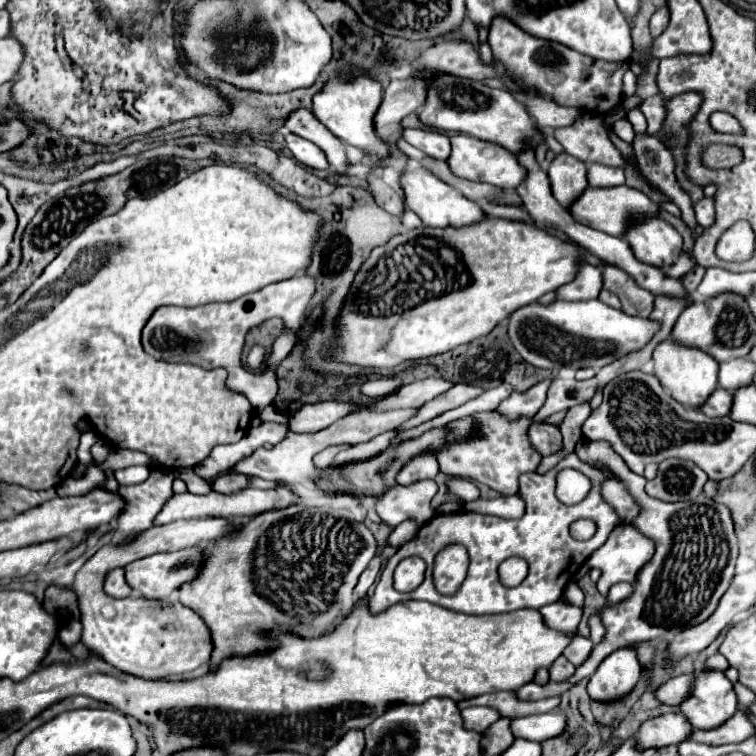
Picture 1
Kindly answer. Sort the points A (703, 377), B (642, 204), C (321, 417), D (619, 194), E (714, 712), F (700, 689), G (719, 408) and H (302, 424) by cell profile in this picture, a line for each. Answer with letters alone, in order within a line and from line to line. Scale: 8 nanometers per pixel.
A
B D
C H
E F
G

